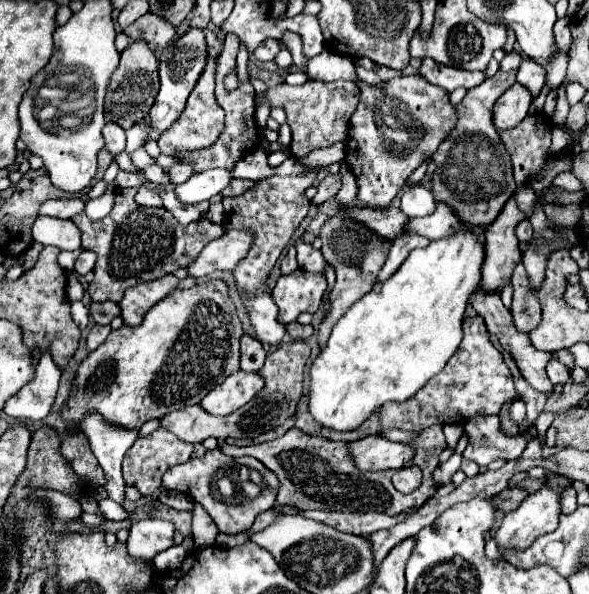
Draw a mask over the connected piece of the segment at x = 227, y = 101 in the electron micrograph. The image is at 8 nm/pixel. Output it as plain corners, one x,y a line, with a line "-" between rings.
227,35
223,49
221,49
221,55
217,57
217,73
215,73
215,99
221,105
221,109
225,111
225,129
221,131
219,139
211,147
205,147
205,149
177,151
175,153
175,157
181,163
187,163
193,167
193,173
207,171
213,167
223,167
223,169
231,171
239,159
243,159
247,153
257,149
261,143
261,131
259,131
257,121
255,121
255,91
253,91
253,87
249,83
243,83
237,91
231,91
231,93
223,89
223,77
237,67
237,63
235,63
237,51
239,51
237,39
233,39
233,35

